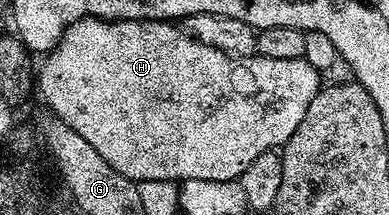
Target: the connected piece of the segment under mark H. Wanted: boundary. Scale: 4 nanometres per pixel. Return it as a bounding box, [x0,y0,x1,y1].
[37,19,321,184]

